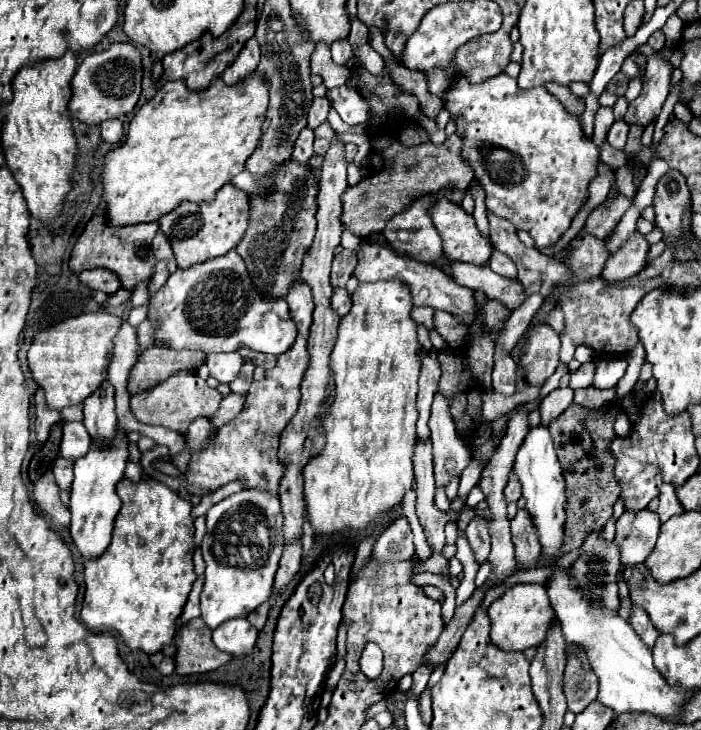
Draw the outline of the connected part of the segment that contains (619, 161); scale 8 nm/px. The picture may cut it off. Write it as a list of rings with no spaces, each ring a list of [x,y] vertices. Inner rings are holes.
[[[608,142],[602,146],[600,160],[602,160],[604,164],[608,164],[612,170],[618,170],[618,168],[626,166],[626,162],[628,162],[628,160],[626,160],[626,154],[620,152],[620,150],[616,150],[616,148],[612,148]]]

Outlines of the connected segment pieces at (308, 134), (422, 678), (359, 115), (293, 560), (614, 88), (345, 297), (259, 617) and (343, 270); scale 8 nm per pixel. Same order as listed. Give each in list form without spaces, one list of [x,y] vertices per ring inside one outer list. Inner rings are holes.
[[[304,128],[304,132],[300,132],[296,144],[294,144],[294,150],[292,150],[292,156],[296,156],[298,162],[304,162],[304,160],[310,160],[314,156],[314,150],[312,150],[312,142],[314,142],[314,134],[310,128]]]
[[[420,666],[414,674],[412,674],[412,678],[414,678],[414,684],[412,684],[412,690],[416,692],[416,698],[418,698],[418,694],[426,688],[426,684],[428,684],[428,678],[430,678],[430,674],[432,674],[432,668],[428,668],[428,666]]]
[[[338,86],[334,90],[328,90],[328,100],[332,102],[334,110],[340,114],[340,118],[346,124],[366,124],[372,114],[368,108],[368,100],[362,98],[358,90],[352,90],[348,86]]]
[[[300,538],[296,540],[296,544],[288,544],[284,548],[284,554],[280,558],[280,568],[278,568],[276,580],[274,580],[274,594],[280,594],[282,588],[286,588],[292,582],[292,578],[296,576],[296,572],[300,568],[300,554],[302,554]]]
[[[618,72],[618,74],[616,74],[616,76],[610,80],[610,84],[608,84],[606,92],[620,96],[620,92],[626,92],[626,88],[628,88],[628,82],[630,82],[630,78],[628,78],[624,72]]]
[[[334,288],[334,294],[332,294],[332,310],[338,316],[346,316],[350,312],[350,308],[352,308],[352,298],[346,292],[346,288]]]
[[[268,602],[260,604],[260,608],[256,608],[256,612],[248,614],[248,622],[250,622],[256,630],[262,630],[262,628],[264,628],[264,622],[266,622],[266,616],[268,616],[268,610],[270,610],[270,604],[268,604]]]
[[[344,250],[334,256],[332,262],[332,286],[346,286],[348,278],[352,276],[352,270],[356,266],[356,254],[352,250]]]

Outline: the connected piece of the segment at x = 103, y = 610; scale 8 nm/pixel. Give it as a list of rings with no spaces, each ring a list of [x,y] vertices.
[[[120,480],[118,482],[118,488],[116,488],[120,500],[122,500],[122,508],[116,516],[116,522],[114,522],[114,532],[112,532],[112,542],[108,546],[108,550],[98,558],[98,560],[92,560],[92,562],[86,562],[84,566],[84,584],[86,584],[86,592],[84,592],[84,602],[82,602],[82,612],[80,612],[80,618],[82,622],[92,630],[92,632],[114,632],[120,636],[120,640],[130,648],[130,650],[142,650],[146,654],[154,654],[154,652],[160,652],[166,644],[172,642],[174,634],[176,634],[176,620],[178,616],[182,614],[182,608],[188,600],[188,594],[192,590],[192,584],[196,580],[196,574],[194,574],[194,566],[192,566],[192,548],[194,548],[194,520],[190,516],[190,510],[192,510],[192,502],[184,500],[178,496],[178,492],[170,490],[168,486],[160,484],[158,480],[140,480],[140,482],[130,482],[130,480]]]

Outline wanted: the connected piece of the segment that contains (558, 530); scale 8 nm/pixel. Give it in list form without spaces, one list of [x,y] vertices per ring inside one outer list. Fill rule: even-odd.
[[[538,424],[530,428],[528,436],[524,438],[524,444],[520,444],[516,452],[514,474],[518,476],[522,484],[522,496],[526,498],[526,510],[534,518],[534,526],[538,530],[538,538],[540,538],[540,544],[546,556],[546,566],[554,566],[558,560],[562,538],[564,538],[562,526],[564,526],[564,516],[566,516],[564,512],[564,502],[566,502],[564,490],[566,488],[564,488],[562,468],[560,468],[560,462],[556,458],[556,450],[552,444],[552,436],[546,426]]]

